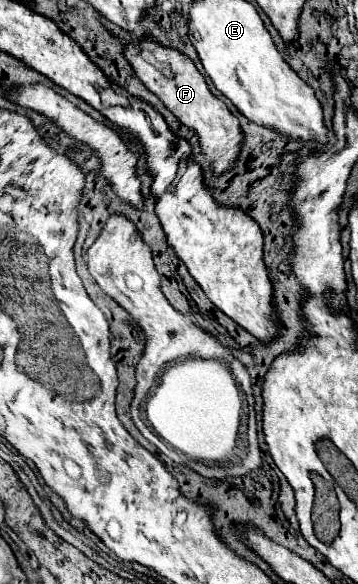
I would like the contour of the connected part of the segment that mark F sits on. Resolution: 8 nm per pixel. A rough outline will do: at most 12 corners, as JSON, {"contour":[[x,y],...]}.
{"contour":[[154,37],[124,45],[140,81],[200,137],[214,173],[240,153],[238,119],[194,61]]}

